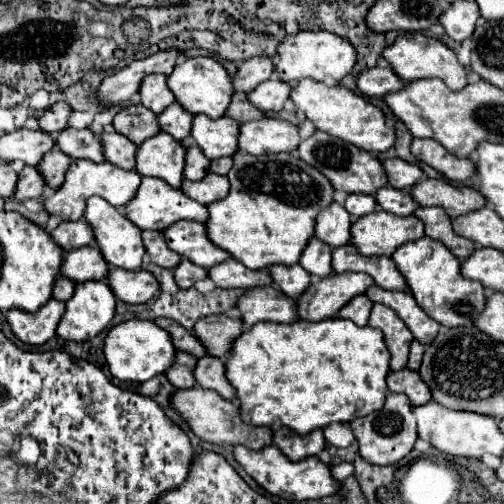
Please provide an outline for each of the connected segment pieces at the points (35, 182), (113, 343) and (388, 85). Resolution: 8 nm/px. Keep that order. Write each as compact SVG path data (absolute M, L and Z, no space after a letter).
M24 166L20 170L18 188L16 188L16 194L12 196L12 200L24 202L28 198L38 198L38 196L42 196L44 188L46 188L46 180L40 174L40 170L36 166Z
M128 320L114 326L104 340L104 356L114 378L122 382L146 382L156 374L164 374L176 360L176 348L170 332L150 320Z
M376 66L370 70L364 70L356 78L356 86L364 96L378 96L384 98L390 92L402 90L406 84L396 76L396 72L390 66Z

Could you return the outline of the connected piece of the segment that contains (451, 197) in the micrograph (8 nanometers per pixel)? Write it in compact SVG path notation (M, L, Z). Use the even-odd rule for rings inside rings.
M424 178L420 184L416 184L416 188L412 188L412 196L416 196L416 202L422 206L442 206L452 218L486 206L484 196L480 196L476 188L458 186L448 180Z

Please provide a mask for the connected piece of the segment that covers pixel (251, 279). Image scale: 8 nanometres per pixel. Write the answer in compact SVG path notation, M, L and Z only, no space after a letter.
M226 260L218 266L212 266L208 270L208 276L216 282L218 288L242 288L242 290L250 290L256 286L272 286L272 276L268 270L260 270L260 272L252 272L248 268L244 268L244 264L240 264L238 260Z

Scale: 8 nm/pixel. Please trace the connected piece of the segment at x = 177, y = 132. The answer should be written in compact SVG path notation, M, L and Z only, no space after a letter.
M174 102L158 116L158 120L160 120L162 132L172 134L176 140L186 140L192 130L194 114L184 110L184 106L180 106L180 102Z

